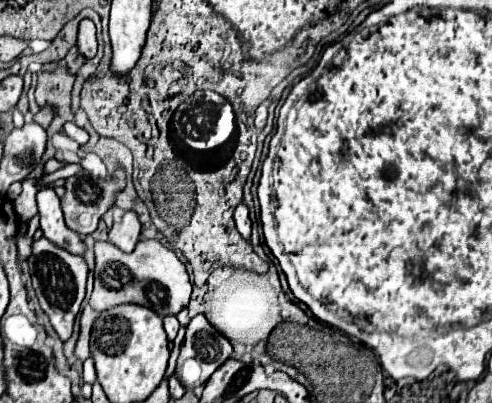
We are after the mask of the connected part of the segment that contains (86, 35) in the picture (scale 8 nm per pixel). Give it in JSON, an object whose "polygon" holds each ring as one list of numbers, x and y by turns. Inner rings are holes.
{"polygon":[[84,19,80,23,80,31,78,31,78,51,86,57,92,59,96,55,96,27,90,19]]}

